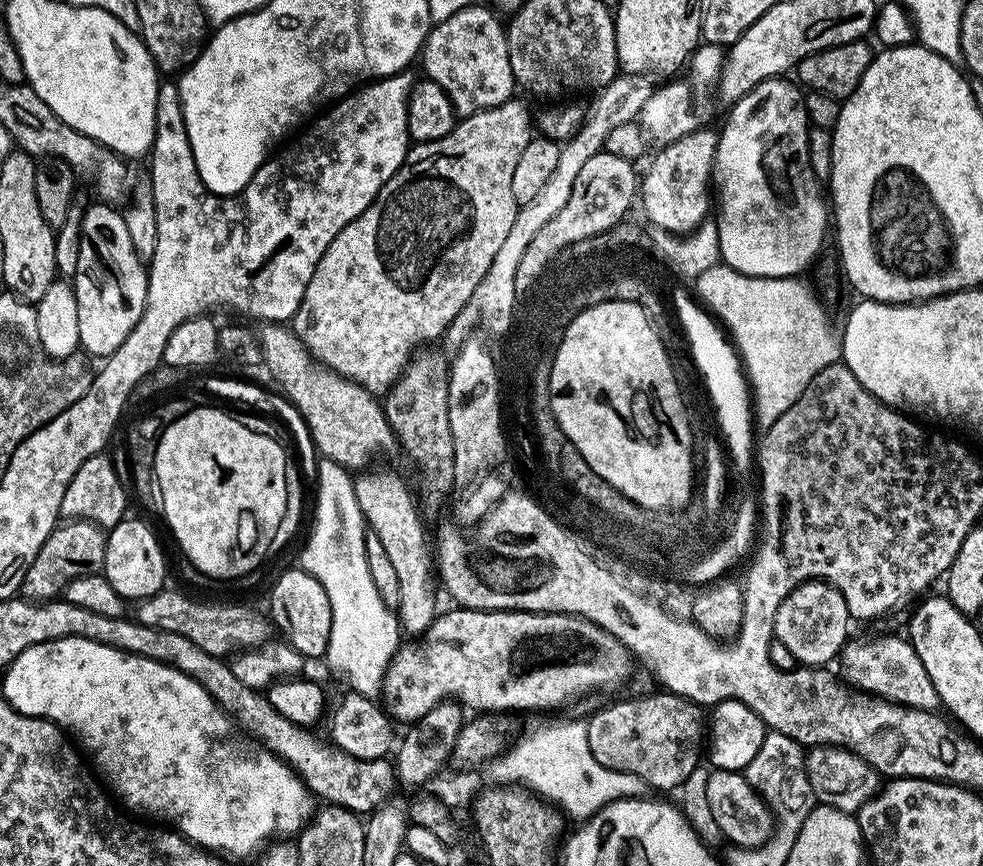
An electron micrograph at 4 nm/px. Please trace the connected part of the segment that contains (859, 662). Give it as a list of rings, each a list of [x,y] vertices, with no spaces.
[[[876,636],[873,640],[849,639],[838,656],[839,662],[844,671],[843,679],[861,692],[870,692],[873,697],[927,712],[937,711],[941,707],[938,694],[930,682],[930,674],[926,674],[922,658],[918,658],[907,639],[899,640],[896,636]]]

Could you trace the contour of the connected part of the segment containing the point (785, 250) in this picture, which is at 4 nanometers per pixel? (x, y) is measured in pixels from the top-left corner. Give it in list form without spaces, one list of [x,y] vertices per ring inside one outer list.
[[[764,80],[757,88],[747,92],[737,104],[731,105],[729,112],[732,113],[724,124],[724,132],[719,133],[712,179],[715,191],[716,188],[720,191],[720,217],[714,220],[720,259],[728,267],[747,276],[799,277],[800,271],[810,267],[812,259],[819,254],[824,244],[820,236],[830,232],[830,208],[825,197],[824,200],[820,197],[821,185],[808,163],[810,125],[804,109],[804,96],[801,89],[789,80]]]

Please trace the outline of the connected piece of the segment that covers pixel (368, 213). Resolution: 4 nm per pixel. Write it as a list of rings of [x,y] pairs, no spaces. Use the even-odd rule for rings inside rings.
[[[519,98],[507,100],[493,108],[483,108],[472,116],[465,116],[457,123],[453,132],[446,134],[446,138],[438,138],[434,142],[425,144],[413,143],[408,149],[402,166],[382,186],[382,190],[374,198],[374,202],[358,218],[354,218],[337,234],[334,242],[322,254],[314,274],[310,278],[310,286],[306,286],[306,294],[302,294],[302,302],[298,306],[296,315],[290,321],[290,327],[298,339],[308,347],[308,352],[324,367],[334,370],[340,376],[361,384],[366,391],[373,394],[387,393],[393,382],[400,377],[404,367],[408,365],[410,357],[417,346],[424,346],[427,340],[443,337],[447,333],[452,320],[470,302],[478,282],[490,270],[490,262],[494,262],[494,254],[498,254],[506,234],[513,225],[518,205],[514,200],[513,181],[514,169],[517,168],[518,158],[522,150],[526,149],[534,137],[534,116],[528,113],[528,108]]]

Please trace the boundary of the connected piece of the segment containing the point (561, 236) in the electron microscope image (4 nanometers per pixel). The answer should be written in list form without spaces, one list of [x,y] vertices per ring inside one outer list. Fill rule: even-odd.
[[[601,150],[588,158],[578,173],[574,182],[572,194],[564,208],[560,209],[554,218],[547,222],[530,241],[530,246],[522,253],[522,262],[516,275],[517,289],[527,290],[536,283],[536,279],[546,270],[546,266],[566,246],[594,234],[605,232],[621,223],[633,204],[638,192],[638,174],[634,172],[635,165],[624,158]]]

